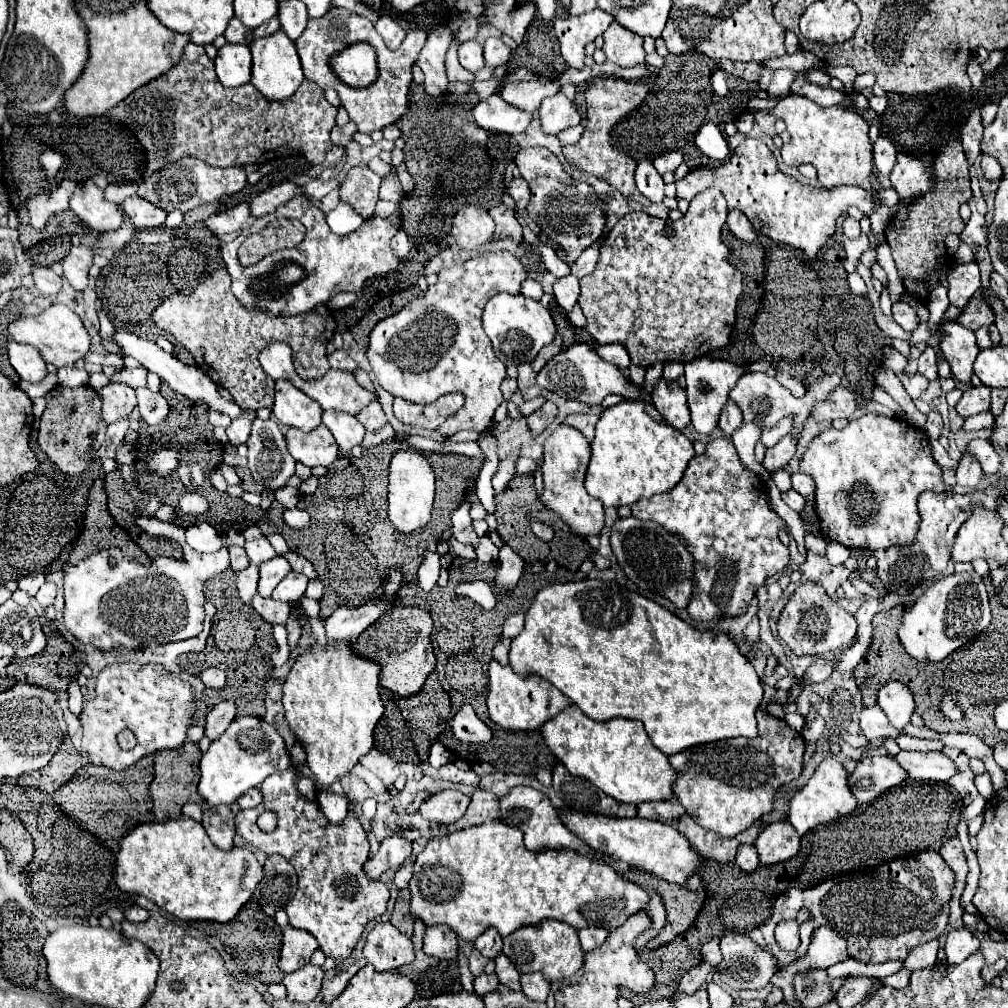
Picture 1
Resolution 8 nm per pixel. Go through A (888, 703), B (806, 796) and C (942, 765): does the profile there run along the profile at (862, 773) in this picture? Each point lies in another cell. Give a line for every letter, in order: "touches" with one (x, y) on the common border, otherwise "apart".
A: apart
B: touches (851, 790)
C: touches (902, 767)

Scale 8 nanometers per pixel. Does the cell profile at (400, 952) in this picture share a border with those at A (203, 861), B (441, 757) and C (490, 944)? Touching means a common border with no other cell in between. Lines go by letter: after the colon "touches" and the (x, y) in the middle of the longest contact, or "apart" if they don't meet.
A: apart
B: apart
C: apart

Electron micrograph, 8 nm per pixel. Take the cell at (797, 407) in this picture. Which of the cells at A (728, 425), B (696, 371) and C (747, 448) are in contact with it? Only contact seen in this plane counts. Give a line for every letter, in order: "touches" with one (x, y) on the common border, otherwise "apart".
A: touches (738, 407)
B: touches (734, 383)
C: touches (755, 421)

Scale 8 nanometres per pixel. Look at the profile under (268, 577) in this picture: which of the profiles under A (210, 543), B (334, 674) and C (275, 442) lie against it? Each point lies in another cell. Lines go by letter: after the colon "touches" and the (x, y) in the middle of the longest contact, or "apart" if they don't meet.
A: apart
B: apart
C: apart

